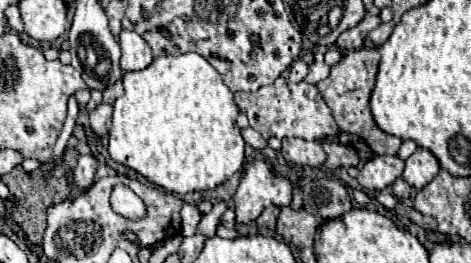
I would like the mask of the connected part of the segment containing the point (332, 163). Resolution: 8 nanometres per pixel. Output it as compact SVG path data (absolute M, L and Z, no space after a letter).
M327 142L323 148L325 148L325 154L327 154L324 165L329 170L339 168L339 164L351 164L351 166L359 164L359 156L357 156L353 146L341 146L339 142Z

